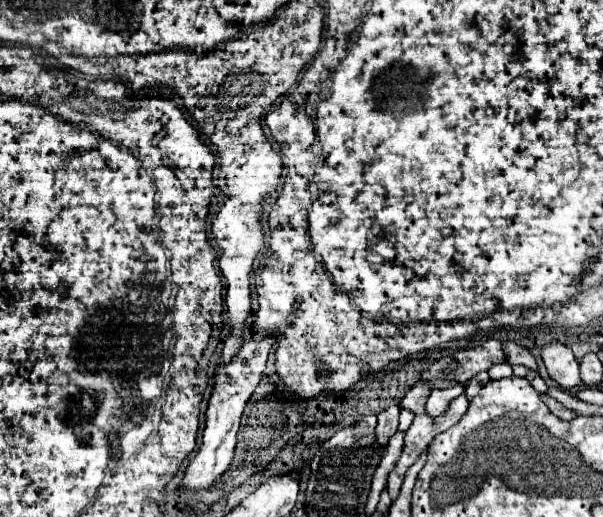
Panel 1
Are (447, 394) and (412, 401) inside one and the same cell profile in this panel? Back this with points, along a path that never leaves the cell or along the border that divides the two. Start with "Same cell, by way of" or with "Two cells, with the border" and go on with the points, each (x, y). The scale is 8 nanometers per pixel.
Two cells, with the border (425, 414), (426, 401), (428, 401), (428, 397), (430, 397), (431, 391), (434, 388)

